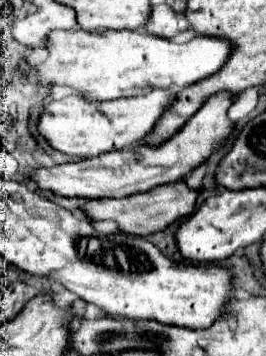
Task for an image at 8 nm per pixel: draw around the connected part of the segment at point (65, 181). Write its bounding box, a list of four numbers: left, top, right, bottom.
[30,94,234,198]

